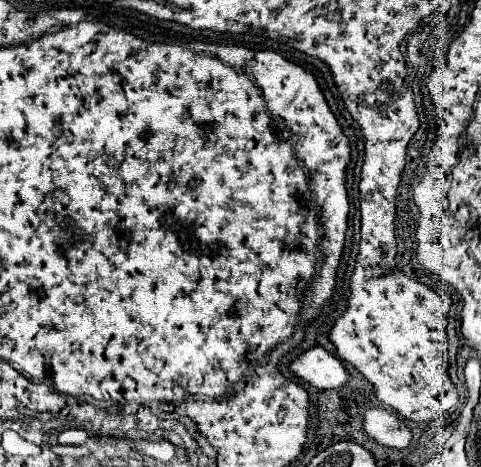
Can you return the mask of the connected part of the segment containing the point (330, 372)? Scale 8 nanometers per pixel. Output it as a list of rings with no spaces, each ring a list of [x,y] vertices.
[[[321,346],[309,348],[297,358],[293,358],[289,362],[289,372],[319,390],[341,388],[349,380],[349,372],[345,370],[343,362],[331,356]]]

